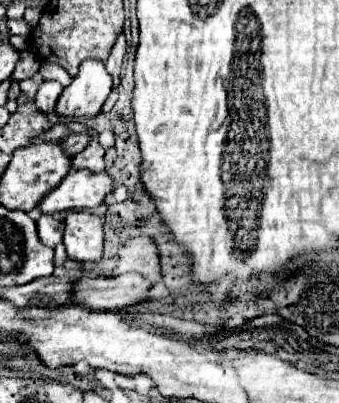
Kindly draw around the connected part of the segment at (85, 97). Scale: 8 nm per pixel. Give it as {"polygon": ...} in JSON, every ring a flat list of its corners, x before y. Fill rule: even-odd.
{"polygon":[[86,60,74,82,56,102,56,114,68,118,94,118,112,90,112,76,100,60]]}

